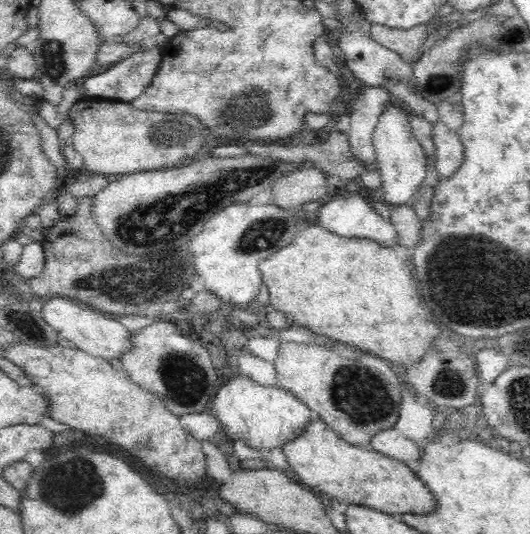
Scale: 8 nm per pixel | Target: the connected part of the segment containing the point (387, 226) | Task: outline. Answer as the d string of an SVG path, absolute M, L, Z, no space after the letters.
M350 196L350 198L328 198L328 200L322 200L322 206L316 215L311 218L314 223L326 228L330 232L341 236L342 238L363 238L376 241L378 244L386 247L396 247L400 250L397 244L397 232L392 223L383 219L370 205L368 198L362 198L362 196Z

